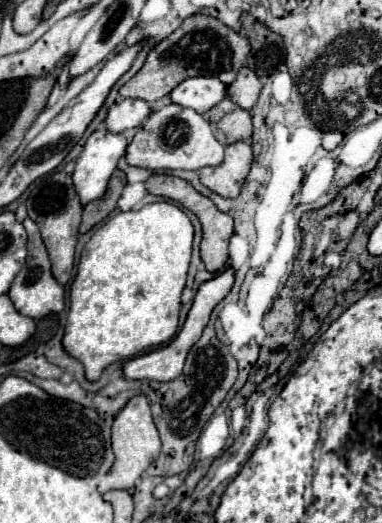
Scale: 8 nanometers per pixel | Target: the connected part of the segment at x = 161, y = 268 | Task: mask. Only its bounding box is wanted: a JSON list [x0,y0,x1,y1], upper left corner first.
[63,202,193,382]

